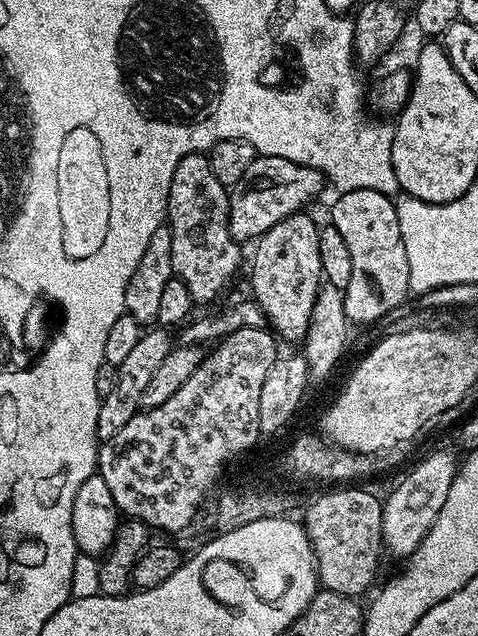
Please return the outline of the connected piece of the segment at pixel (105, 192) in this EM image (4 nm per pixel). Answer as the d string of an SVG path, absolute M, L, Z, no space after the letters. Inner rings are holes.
M87 123L66 127L62 131L58 148L54 150L54 188L56 196L56 218L58 218L58 242L60 254L65 261L72 257L72 249L64 249L62 243L68 239L68 227L72 233L80 233L80 263L87 263L96 253L104 250L108 236L112 233L112 180L110 162L106 159L102 138ZM88 217L88 225L80 225L80 219ZM104 217L104 225L96 225L96 219Z

